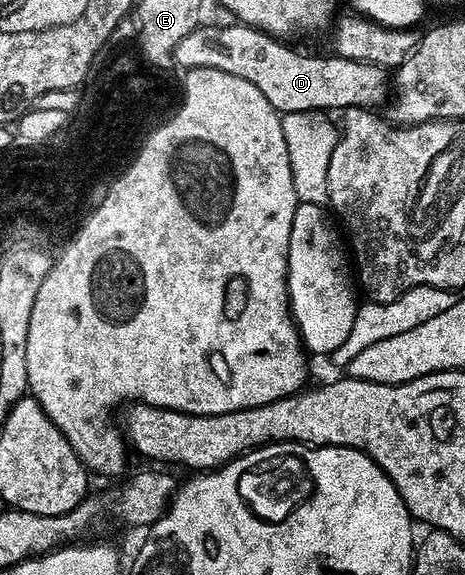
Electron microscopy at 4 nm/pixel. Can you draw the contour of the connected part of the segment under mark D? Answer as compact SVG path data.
M229 23L233 24L225 24L222 28L199 26L191 30L191 34L175 46L173 64L181 70L214 68L235 74L235 78L251 82L251 86L255 86L255 90L259 90L259 94L263 94L263 98L267 98L267 102L271 102L281 114L329 110L325 108L373 110L378 107L376 104L386 103L387 89L391 84L386 69L336 54L308 56L305 52L288 48L285 45L288 43L252 28L250 24Z

